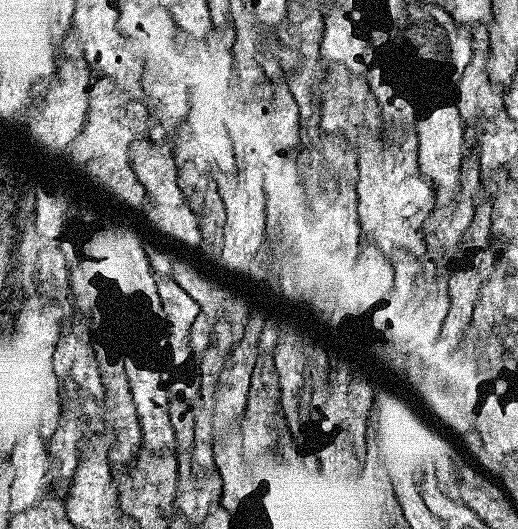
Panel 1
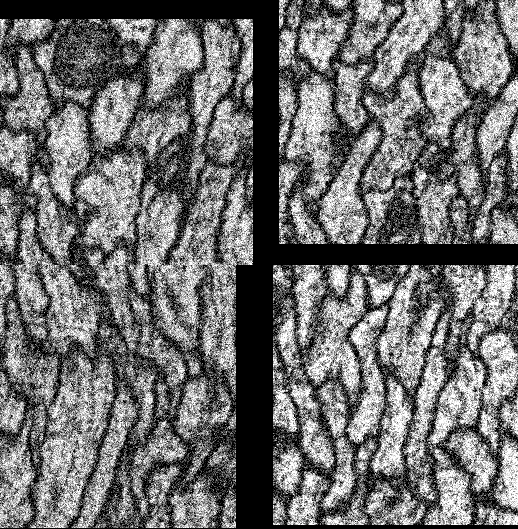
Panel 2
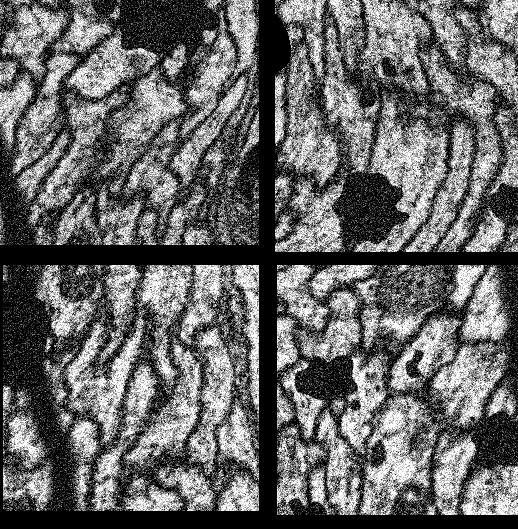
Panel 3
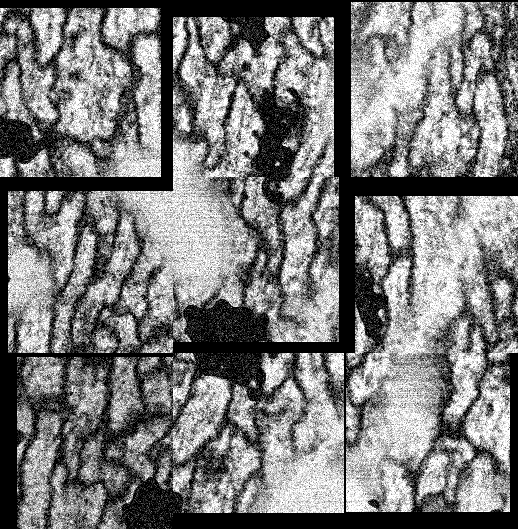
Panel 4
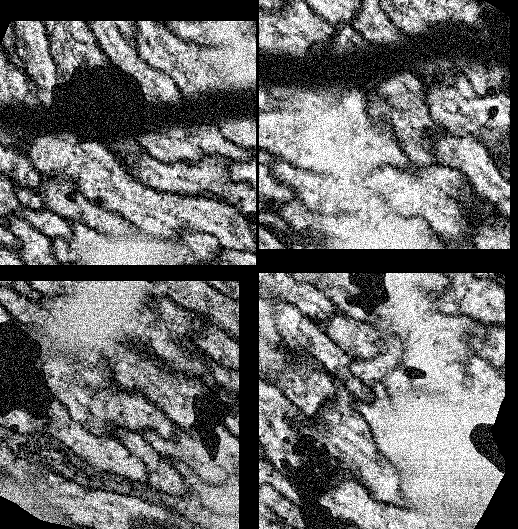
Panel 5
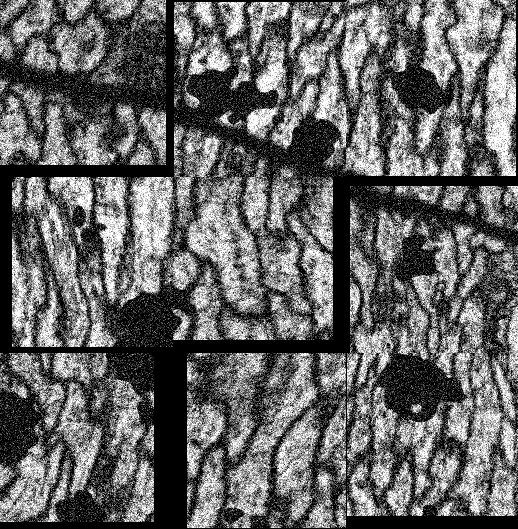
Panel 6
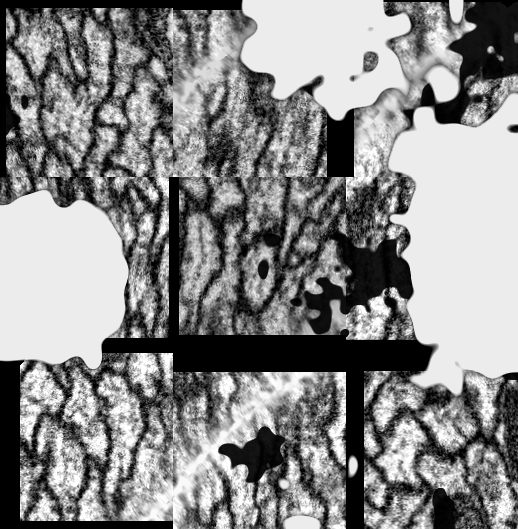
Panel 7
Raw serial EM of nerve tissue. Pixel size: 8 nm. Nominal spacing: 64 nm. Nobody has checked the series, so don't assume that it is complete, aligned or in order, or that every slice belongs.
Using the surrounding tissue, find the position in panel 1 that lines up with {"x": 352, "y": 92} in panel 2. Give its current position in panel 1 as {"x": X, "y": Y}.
{"x": 168, "y": 112}

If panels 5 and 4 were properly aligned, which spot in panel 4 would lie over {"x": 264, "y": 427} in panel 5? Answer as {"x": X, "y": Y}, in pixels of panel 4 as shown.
{"x": 396, "y": 17}

